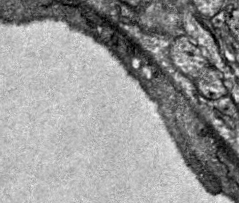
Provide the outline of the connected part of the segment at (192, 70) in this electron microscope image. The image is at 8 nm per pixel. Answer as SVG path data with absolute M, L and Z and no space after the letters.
M185 34L174 37L170 59L177 69L194 80L209 67L209 61L201 48Z

